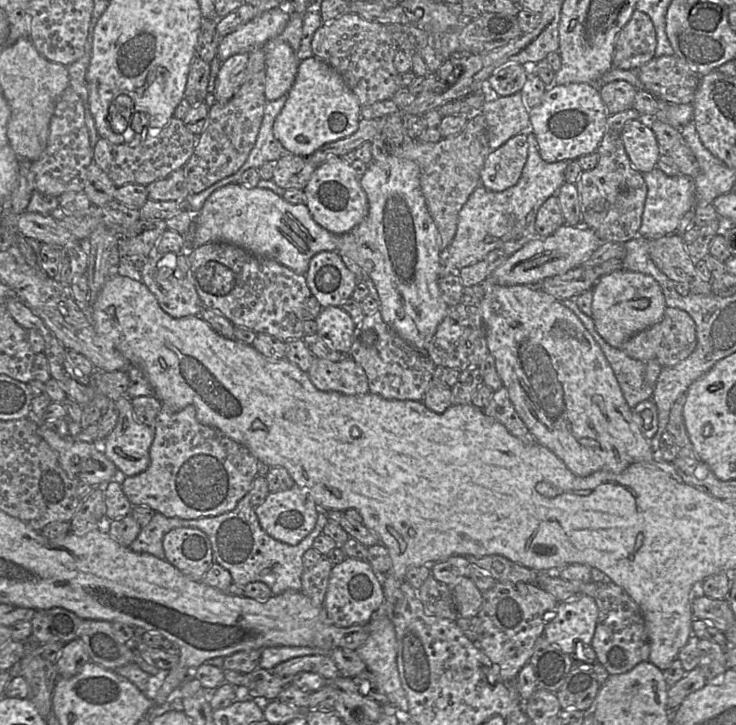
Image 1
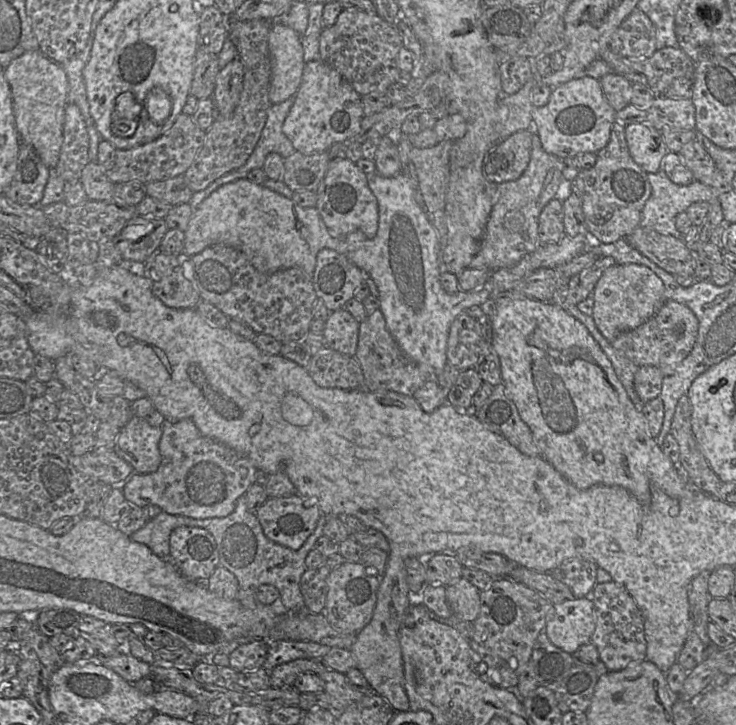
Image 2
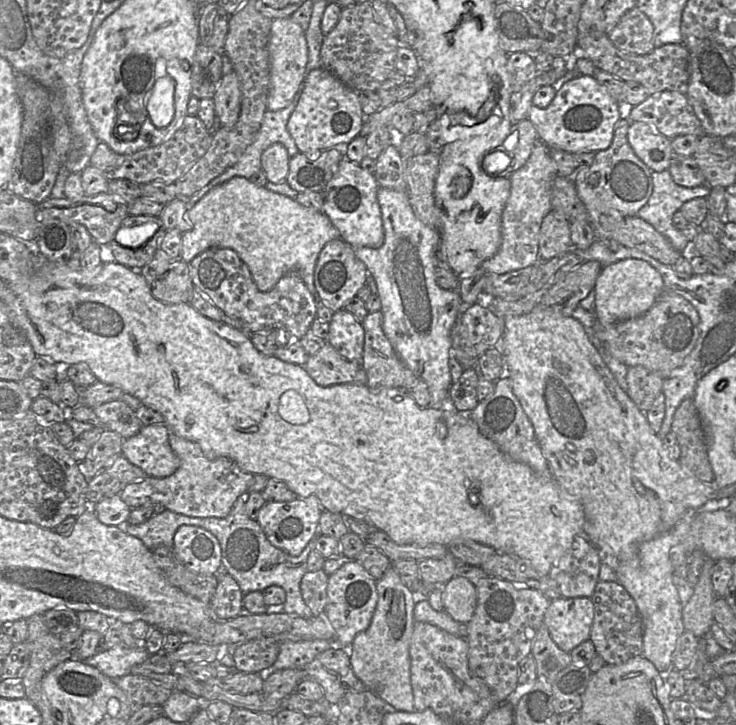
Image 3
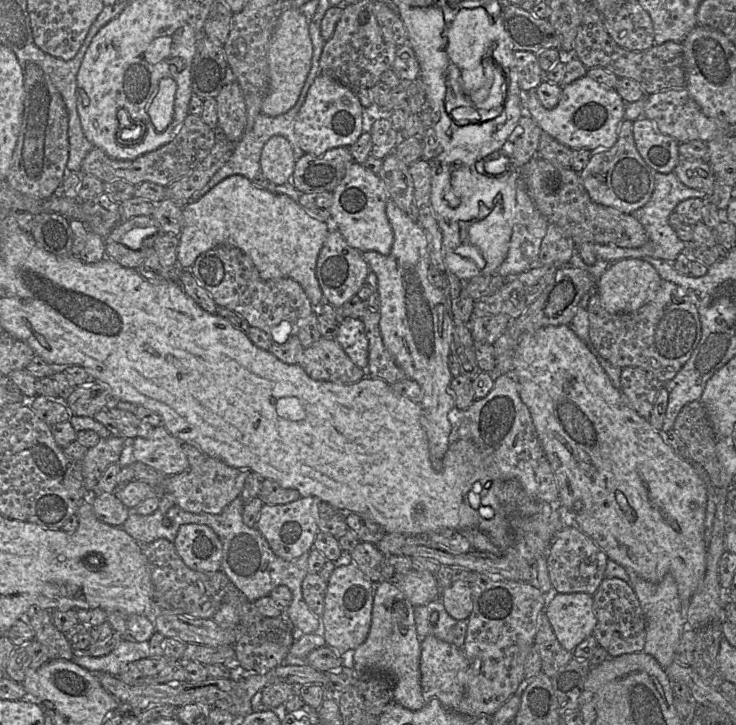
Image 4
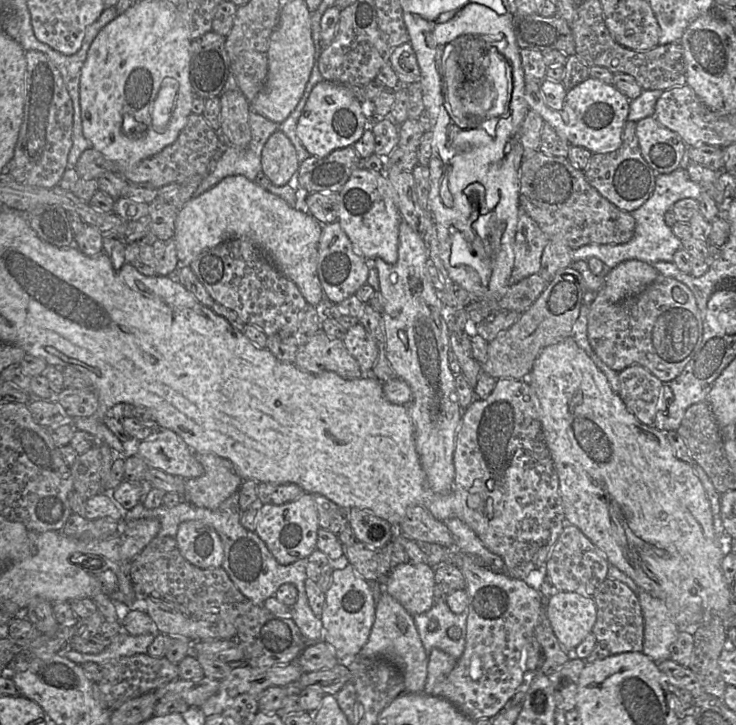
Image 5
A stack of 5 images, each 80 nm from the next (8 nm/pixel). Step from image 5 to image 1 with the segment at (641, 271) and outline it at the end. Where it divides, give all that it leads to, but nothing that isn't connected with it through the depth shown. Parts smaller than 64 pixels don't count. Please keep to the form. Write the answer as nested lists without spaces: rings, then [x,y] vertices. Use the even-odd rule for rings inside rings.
[[[626,269],[599,278],[594,285],[592,318],[600,336],[612,347],[621,348],[634,334],[660,322],[666,302],[660,284],[648,274]]]

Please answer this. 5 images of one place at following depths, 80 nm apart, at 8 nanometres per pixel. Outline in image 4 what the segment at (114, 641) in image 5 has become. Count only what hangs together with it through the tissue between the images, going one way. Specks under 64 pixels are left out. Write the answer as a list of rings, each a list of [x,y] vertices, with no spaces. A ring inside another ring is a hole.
[[[122,638],[117,646],[107,655],[93,657],[87,654],[76,655],[72,661],[90,672],[107,672],[119,675],[131,662],[148,658],[149,642],[137,642],[131,638]]]

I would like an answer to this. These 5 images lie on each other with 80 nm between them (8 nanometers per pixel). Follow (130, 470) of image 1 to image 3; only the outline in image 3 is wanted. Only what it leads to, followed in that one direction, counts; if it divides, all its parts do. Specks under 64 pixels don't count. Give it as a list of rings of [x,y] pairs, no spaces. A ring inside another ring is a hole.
[[[166,424],[142,426],[137,434],[123,440],[122,455],[147,476],[164,478],[179,467],[179,458],[169,444]]]

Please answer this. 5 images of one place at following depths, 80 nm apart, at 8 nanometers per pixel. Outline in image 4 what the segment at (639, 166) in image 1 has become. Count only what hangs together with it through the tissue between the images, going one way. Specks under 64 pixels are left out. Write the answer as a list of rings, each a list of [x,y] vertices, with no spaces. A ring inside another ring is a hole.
[[[640,117],[633,121],[633,137],[639,154],[655,171],[669,173],[679,163],[679,142],[661,133],[652,120]]]

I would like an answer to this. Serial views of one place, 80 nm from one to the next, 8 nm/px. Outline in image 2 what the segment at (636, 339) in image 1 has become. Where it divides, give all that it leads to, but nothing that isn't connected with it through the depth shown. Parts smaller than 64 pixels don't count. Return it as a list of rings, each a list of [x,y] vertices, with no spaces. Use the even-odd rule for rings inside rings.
[[[666,300],[653,317],[635,329],[622,332],[610,343],[637,366],[652,365],[659,368],[664,376],[669,376],[691,352],[698,335],[698,324],[689,307]]]

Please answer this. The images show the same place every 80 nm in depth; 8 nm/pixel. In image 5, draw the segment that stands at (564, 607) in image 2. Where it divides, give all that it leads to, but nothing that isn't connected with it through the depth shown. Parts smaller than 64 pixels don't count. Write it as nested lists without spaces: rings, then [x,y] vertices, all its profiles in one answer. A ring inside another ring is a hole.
[[[557,592],[545,599],[544,608],[555,636],[568,653],[590,634],[597,619],[593,597],[576,592]]]

